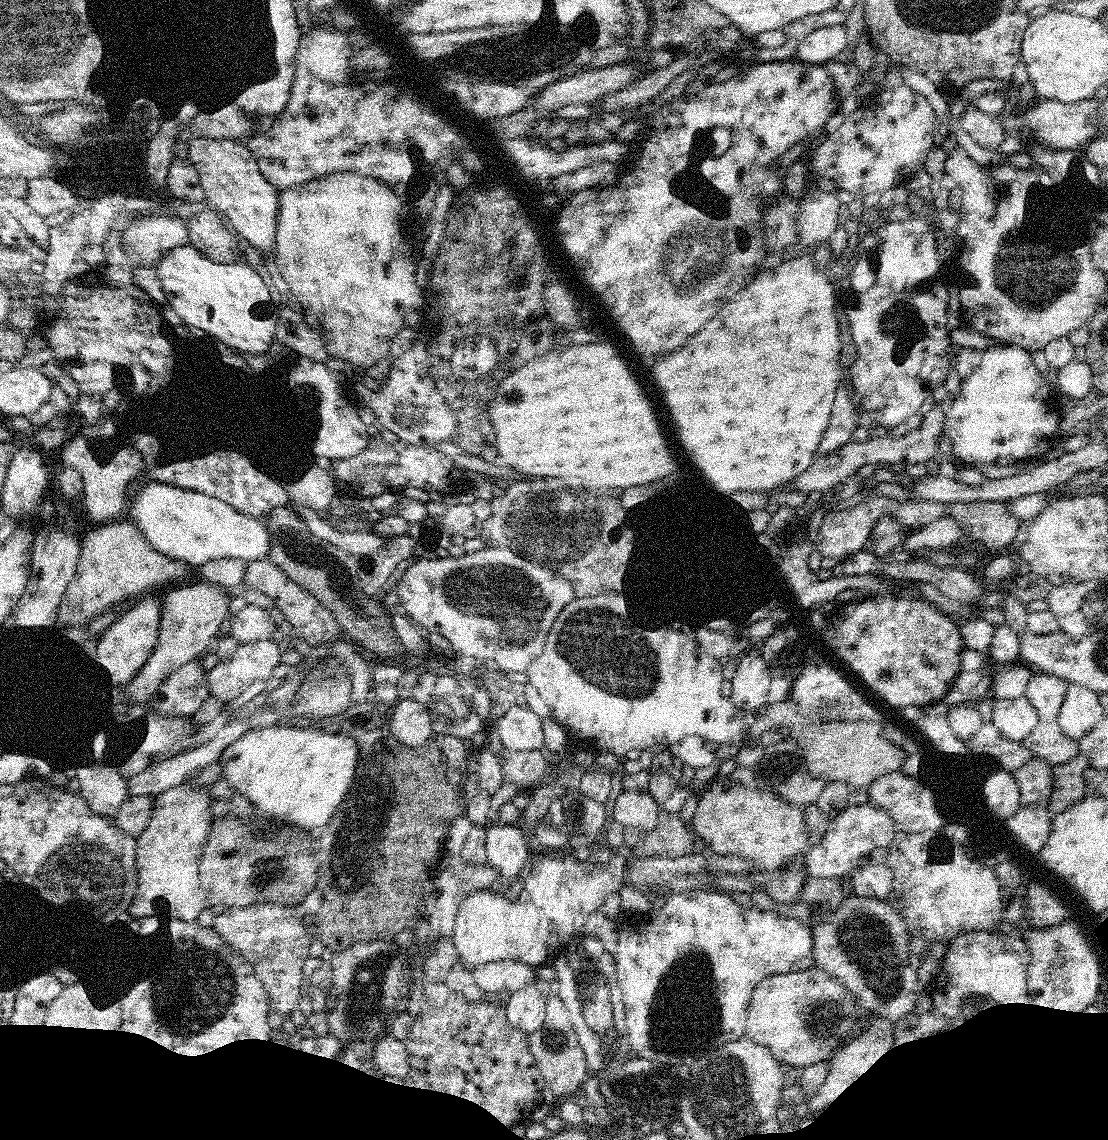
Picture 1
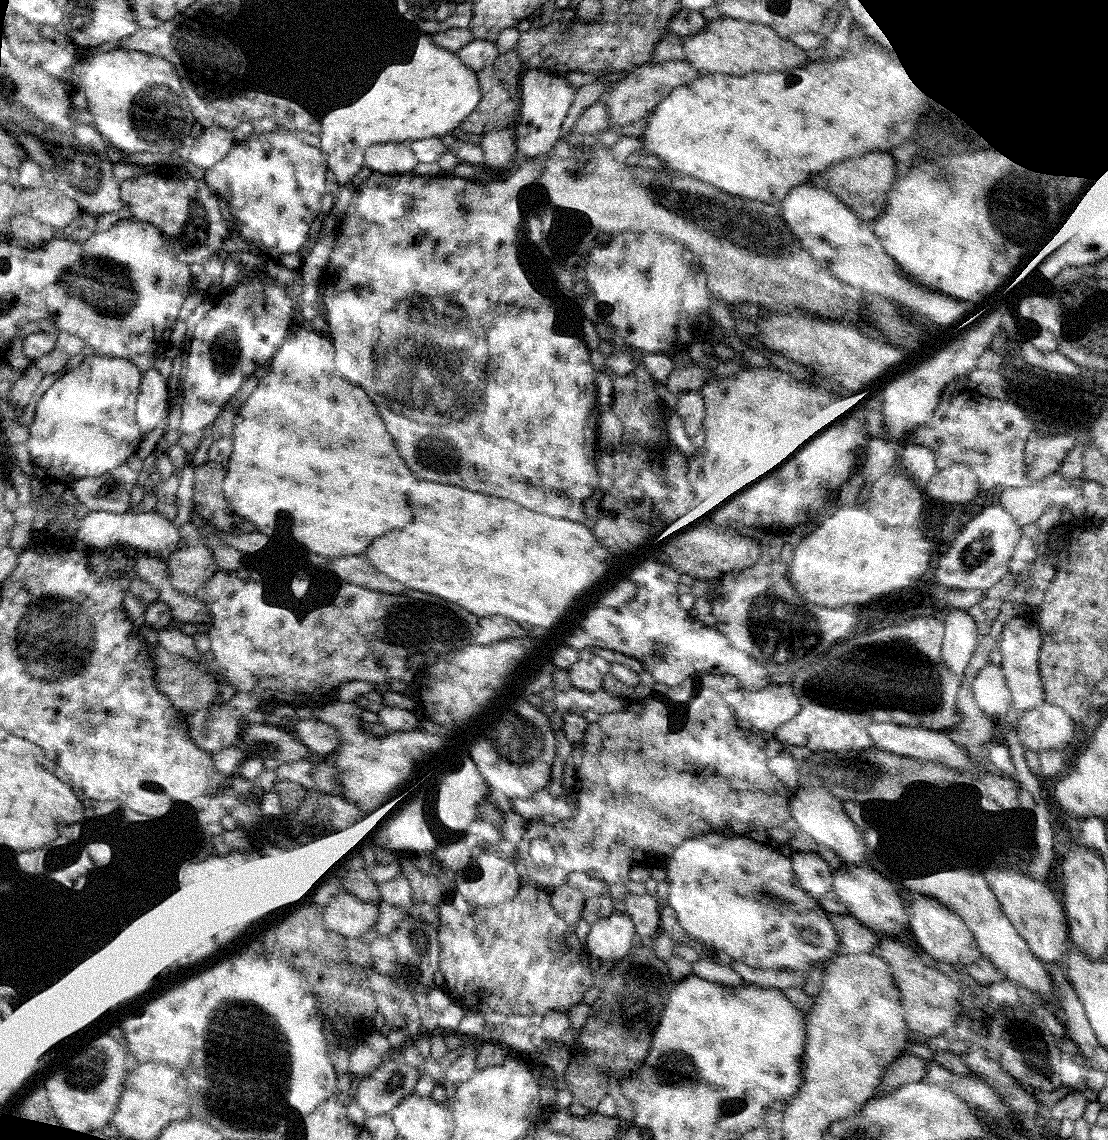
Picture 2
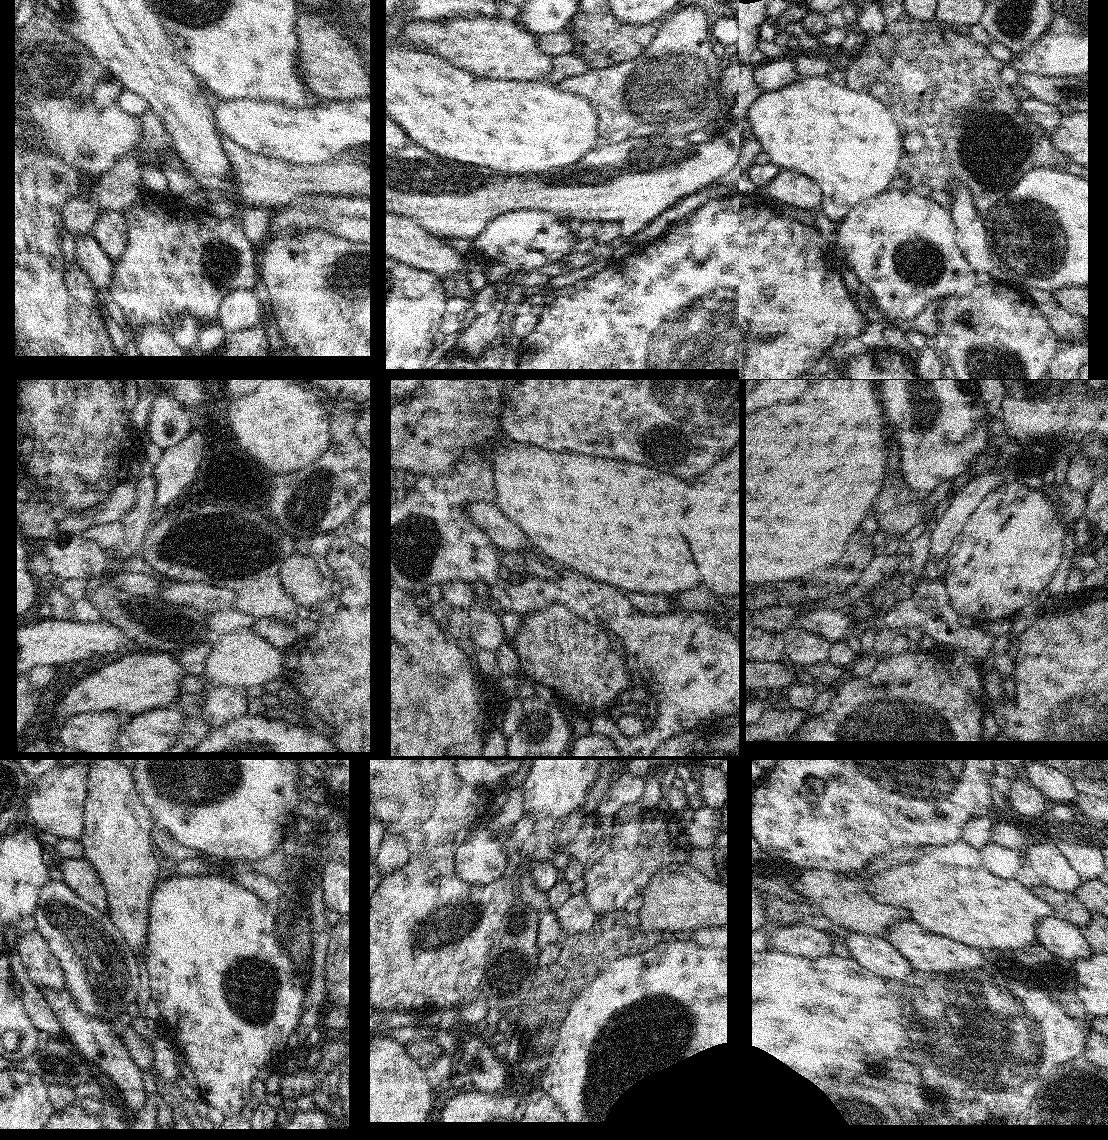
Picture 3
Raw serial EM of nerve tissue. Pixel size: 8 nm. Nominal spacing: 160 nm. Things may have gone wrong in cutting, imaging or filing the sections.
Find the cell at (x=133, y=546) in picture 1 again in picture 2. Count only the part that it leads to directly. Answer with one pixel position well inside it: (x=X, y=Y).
(x=1031, y=909)

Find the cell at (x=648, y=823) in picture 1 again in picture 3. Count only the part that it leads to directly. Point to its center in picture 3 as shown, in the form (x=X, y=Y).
(x=574, y=914)

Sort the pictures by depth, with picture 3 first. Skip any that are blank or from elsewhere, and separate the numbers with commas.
3, 2, 1

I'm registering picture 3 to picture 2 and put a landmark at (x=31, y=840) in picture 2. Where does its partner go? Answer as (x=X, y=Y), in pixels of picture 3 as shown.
(x=944, y=935)

